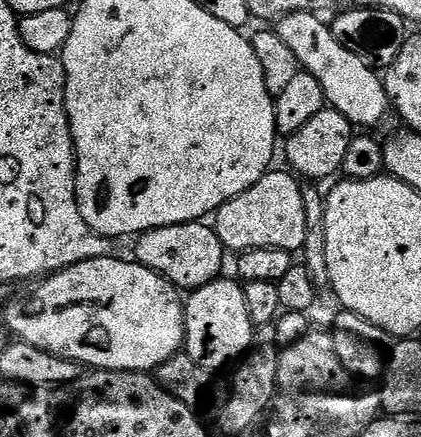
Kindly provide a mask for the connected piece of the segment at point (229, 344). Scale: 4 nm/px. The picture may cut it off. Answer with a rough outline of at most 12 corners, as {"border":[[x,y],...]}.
{"border":[[217,279],[184,301],[184,349],[235,366],[252,346],[244,285]]}

